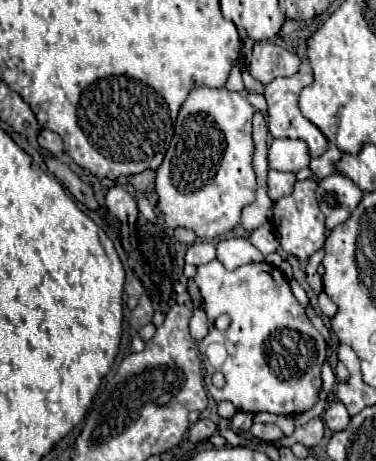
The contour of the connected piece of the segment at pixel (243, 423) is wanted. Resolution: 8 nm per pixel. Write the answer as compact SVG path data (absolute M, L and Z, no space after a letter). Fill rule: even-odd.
M236 412L236 416L232 418L232 428L234 430L242 430L242 432L246 432L252 424L254 424L254 416L250 414L250 412Z

